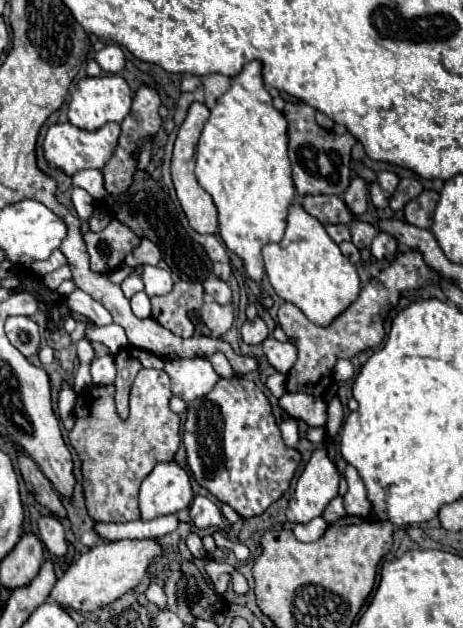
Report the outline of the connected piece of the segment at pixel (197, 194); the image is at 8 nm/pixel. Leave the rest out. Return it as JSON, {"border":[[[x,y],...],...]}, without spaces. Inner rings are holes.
{"border":[[[194,102],[190,108],[188,108],[188,114],[186,114],[186,120],[184,124],[180,126],[178,130],[178,138],[176,138],[176,144],[173,147],[172,153],[172,180],[174,188],[176,188],[176,194],[178,194],[178,200],[182,204],[182,210],[190,222],[190,226],[198,232],[198,234],[214,234],[218,230],[218,210],[214,206],[214,200],[210,198],[210,194],[198,184],[196,176],[194,176],[194,150],[196,150],[196,142],[198,142],[198,136],[206,124],[210,116],[210,110],[206,108],[206,104],[202,102]]]}

